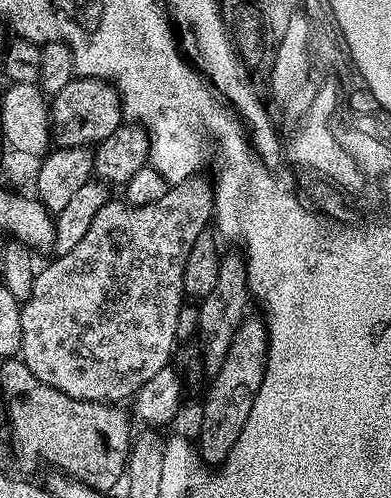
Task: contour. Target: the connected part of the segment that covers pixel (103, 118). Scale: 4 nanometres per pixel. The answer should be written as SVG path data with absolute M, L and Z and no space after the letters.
M76 77L50 101L50 128L59 148L96 147L122 125L120 95L96 77Z

